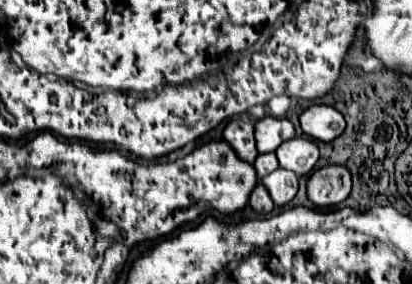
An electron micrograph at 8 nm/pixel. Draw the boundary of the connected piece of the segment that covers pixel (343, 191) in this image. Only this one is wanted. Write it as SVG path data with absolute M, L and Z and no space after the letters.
M326 165L308 179L308 199L316 207L332 207L350 195L350 173L342 165Z

